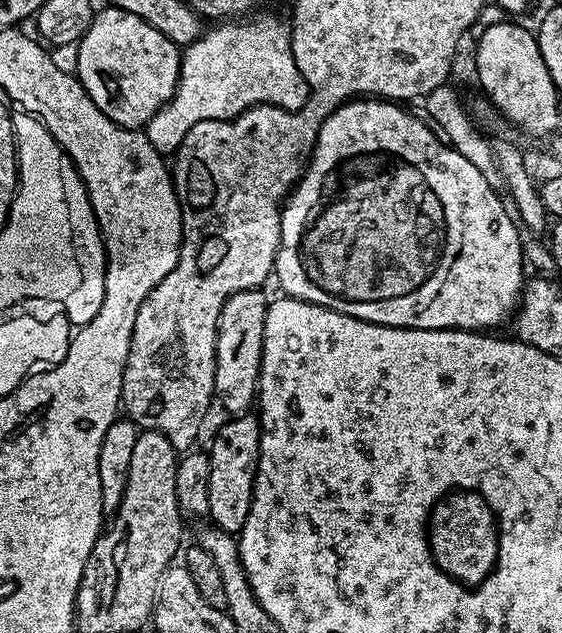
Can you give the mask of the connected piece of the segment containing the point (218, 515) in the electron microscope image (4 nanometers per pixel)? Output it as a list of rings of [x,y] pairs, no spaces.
[[[237,415],[222,427],[213,441],[213,449],[208,450],[211,459],[211,491],[209,492],[208,520],[227,533],[240,534],[243,523],[247,523],[247,511],[251,511],[253,480],[257,474],[259,443],[261,442],[261,422],[253,415]]]

